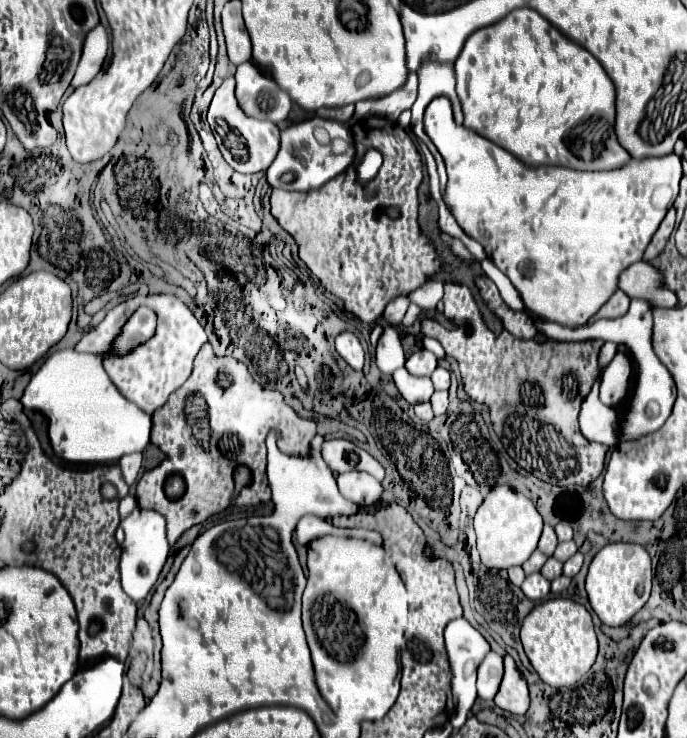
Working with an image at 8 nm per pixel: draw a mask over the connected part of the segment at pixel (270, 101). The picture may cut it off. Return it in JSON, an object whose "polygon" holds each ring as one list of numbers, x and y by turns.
{"polygon":[[267,76,261,78,235,78,237,102,241,110,259,120,281,122,291,110,291,98]]}

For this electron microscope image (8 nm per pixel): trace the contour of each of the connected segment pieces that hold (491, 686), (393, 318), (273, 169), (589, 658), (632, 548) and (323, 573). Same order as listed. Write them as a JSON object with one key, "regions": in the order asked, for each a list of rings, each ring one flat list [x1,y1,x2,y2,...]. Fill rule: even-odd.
{"regions":[[[489,652,477,672,477,692,483,700,493,700,503,678,503,658,495,652]],[[401,294,401,296,393,298,393,300,387,304,387,308,385,308,383,316,385,316,385,320,387,320,389,324,393,324,393,326,400,326,403,317,407,312,407,308,409,308,409,296]],[[315,116,313,120,305,120,299,124,289,126,287,130,281,132,281,150,277,154,277,158,273,160,273,164,267,170,267,182,271,184,271,188,285,188,285,190,313,190,323,186,325,182,329,182,331,178,335,178,337,174,345,172,347,166,353,162,353,156,335,156,331,150,331,144,323,146,315,140,313,130,317,126,323,126,329,130,331,138,349,138,349,124,353,124,355,118,351,118,349,122,337,122,337,120,325,120],[291,172,295,178,293,182,283,182,281,176]],[[551,598,537,604,521,626,521,642,539,678,561,691,575,688,597,656,597,636,587,608,571,598]],[[617,542,617,544,607,544,601,548,587,574,587,594,591,608,599,616,599,620,607,626,623,626,629,622,649,600,651,592,651,580,653,580,653,568,651,568,651,558,647,550,639,544,627,544,627,542]],[[325,536,315,538,307,546,307,588,303,592,303,630,311,650,315,680,321,696,337,716,355,722,379,720,395,704,399,694,399,644,409,618,409,602,405,584,381,546,367,540]]]}

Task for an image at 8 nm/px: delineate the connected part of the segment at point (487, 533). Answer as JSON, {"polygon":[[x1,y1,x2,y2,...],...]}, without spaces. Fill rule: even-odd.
{"polygon":[[509,486,493,488,485,496,485,502,479,506,475,514,477,550,481,554,481,562,487,568,495,568,495,570,521,566,537,548,541,530,543,530,543,518,529,498,511,490],[501,526,503,526,503,532,501,532]]}

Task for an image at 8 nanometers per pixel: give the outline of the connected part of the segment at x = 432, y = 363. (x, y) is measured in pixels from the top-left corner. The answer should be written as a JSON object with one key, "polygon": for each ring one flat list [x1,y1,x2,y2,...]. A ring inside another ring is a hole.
{"polygon":[[421,348,421,350,413,352,413,354,407,358,405,368,407,368,413,376,431,376,433,370,437,368,437,358,435,358,435,354,431,354,429,350]]}

